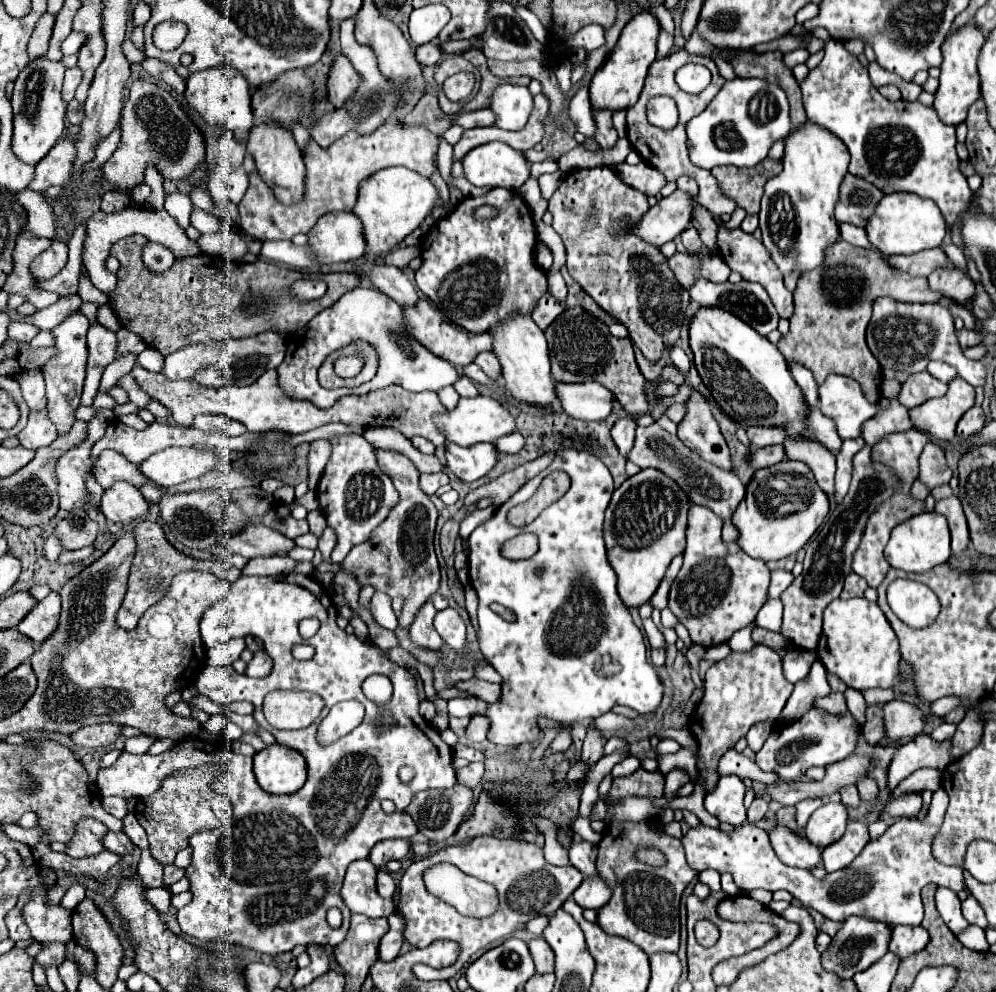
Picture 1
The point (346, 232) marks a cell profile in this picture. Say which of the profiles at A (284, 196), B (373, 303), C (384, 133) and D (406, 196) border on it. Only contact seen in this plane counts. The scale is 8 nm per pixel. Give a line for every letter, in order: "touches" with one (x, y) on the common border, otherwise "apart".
A: apart
B: apart
C: touches (328, 213)
D: touches (362, 230)

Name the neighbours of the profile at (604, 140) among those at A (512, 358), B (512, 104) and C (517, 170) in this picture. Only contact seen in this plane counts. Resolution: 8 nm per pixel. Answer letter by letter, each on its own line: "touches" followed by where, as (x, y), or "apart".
A: apart
B: apart
C: apart

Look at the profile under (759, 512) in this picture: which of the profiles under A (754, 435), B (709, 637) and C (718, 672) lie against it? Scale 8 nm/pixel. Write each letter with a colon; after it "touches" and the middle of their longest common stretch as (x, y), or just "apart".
A: apart
B: touches (749, 554)
C: apart

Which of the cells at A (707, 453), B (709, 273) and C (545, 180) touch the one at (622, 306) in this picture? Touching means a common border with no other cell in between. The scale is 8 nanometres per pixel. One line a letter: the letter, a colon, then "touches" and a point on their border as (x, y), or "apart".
A: apart
B: touches (675, 276)
C: touches (557, 188)

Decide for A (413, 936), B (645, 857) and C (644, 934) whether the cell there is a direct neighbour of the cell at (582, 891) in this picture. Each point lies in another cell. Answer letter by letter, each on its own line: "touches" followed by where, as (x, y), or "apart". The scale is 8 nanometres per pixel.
A: touches (577, 886)
B: apart
C: touches (609, 887)

